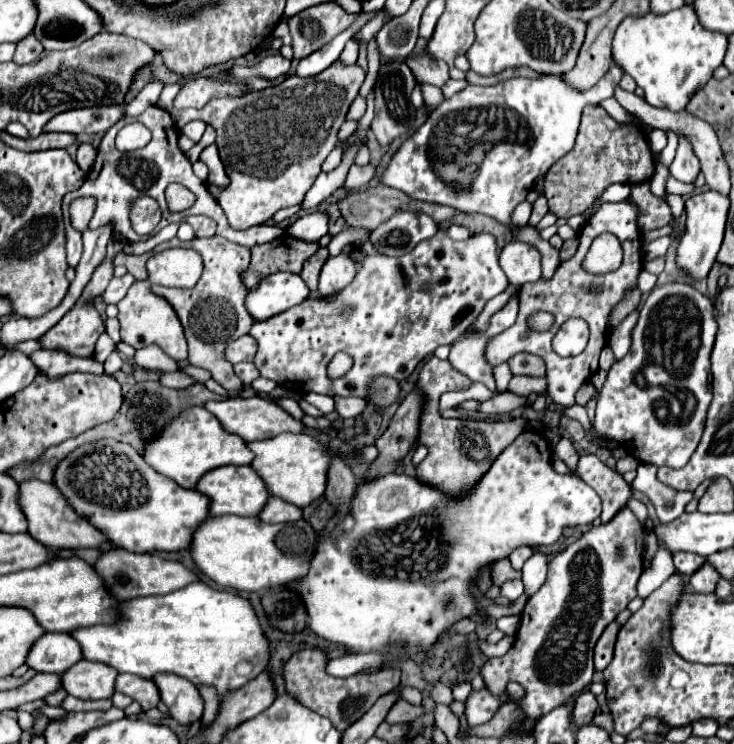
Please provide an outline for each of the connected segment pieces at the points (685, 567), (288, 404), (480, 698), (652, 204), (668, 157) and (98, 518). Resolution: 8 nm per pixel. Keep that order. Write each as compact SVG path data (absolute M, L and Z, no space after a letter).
M674 553L674 565L676 571L682 575L692 575L706 559L696 553Z
M282 399L282 401L278 401L278 405L280 405L282 409L286 409L292 417L298 417L298 421L304 417L304 411L300 409L300 405L298 405L294 399Z
M482 687L480 691L472 691L466 699L466 711L464 711L468 725L488 723L502 705L504 701L494 697L486 687Z
M644 183L644 185L632 185L632 193L630 193L628 201L636 203L638 209L640 209L638 227L642 231L658 229L662 225L668 225L670 219L672 219L670 205L662 197L654 197L650 193L650 189L648 189L648 183Z
M666 131L668 142L666 147L659 153L660 161L669 167L675 157L678 146L678 137L672 131Z
M104 439L104 441L92 441L92 443L84 443L80 445L78 449L74 449L70 455L66 455L54 469L54 485L58 487L58 491L62 493L62 497L72 505L72 509L76 513L80 513L82 517L86 517L88 521L92 521L92 525L96 525L96 529L102 529L102 533L110 539L110 543L114 547L120 547L120 549L126 549L126 551L132 551L132 553L154 553L154 551L180 551L180 549L186 549L190 545L190 539L194 535L194 531L198 529L198 525L208 517L208 497L204 497L202 493L198 491L192 491L192 489L184 489L180 485L176 485L172 479L156 473L140 455L136 449L132 449L130 445L124 445L120 441L112 441L112 439Z

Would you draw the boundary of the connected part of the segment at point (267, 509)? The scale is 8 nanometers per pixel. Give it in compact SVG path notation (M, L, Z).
M270 497L264 505L264 509L260 509L260 513L256 517L264 523L288 523L288 521L302 519L302 509L292 503L282 501L278 497Z

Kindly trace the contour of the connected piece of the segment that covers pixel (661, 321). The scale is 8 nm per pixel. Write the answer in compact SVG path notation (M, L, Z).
M674 281L652 289L644 305L640 305L640 319L632 333L630 353L612 365L606 383L598 393L596 419L592 423L596 433L622 443L628 453L636 455L642 463L656 467L666 465L672 469L680 469L688 463L700 443L706 411L712 401L710 351L718 331L712 311L712 301L688 283Z

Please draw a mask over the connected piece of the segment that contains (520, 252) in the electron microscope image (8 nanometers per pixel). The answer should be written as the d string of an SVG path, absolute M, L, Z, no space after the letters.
M512 241L500 253L500 267L512 285L534 283L540 279L540 253L526 243Z

